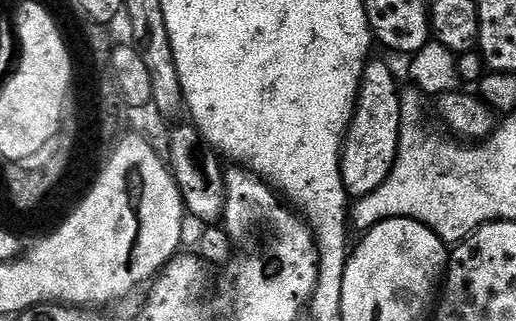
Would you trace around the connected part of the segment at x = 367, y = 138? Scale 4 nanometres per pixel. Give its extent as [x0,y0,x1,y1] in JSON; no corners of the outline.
[341,58,401,200]

